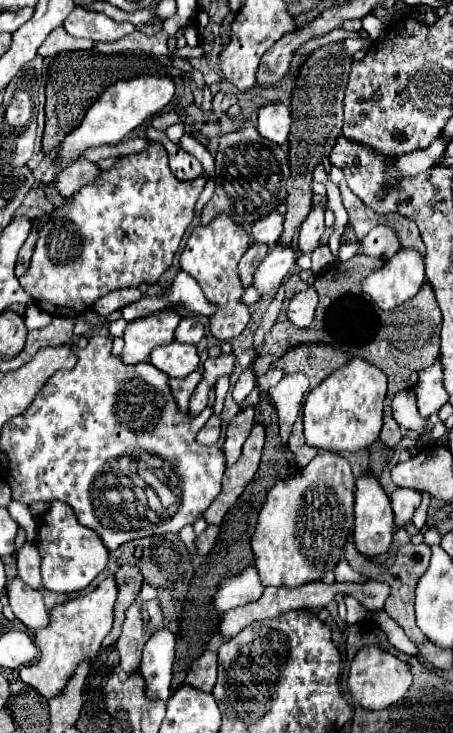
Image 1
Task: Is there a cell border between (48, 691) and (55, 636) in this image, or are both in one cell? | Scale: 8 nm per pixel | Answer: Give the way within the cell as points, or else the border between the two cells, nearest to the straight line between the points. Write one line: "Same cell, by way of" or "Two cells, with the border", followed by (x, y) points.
Same cell, by way of (51, 680)

